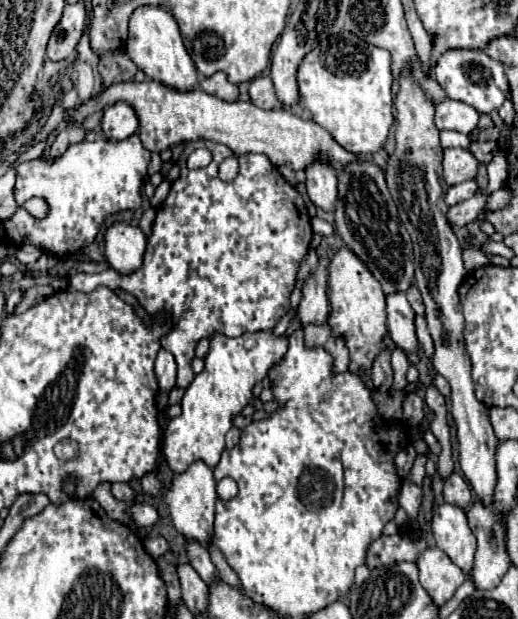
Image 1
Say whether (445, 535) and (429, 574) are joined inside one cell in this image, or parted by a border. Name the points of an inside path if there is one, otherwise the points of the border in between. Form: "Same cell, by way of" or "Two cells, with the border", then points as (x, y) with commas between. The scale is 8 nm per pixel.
Two cells, with the border (435, 546), (440, 551), (446, 553), (450, 561), (467, 576)

